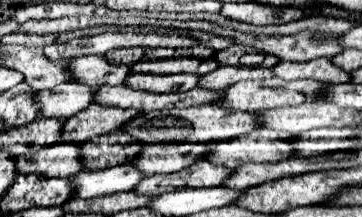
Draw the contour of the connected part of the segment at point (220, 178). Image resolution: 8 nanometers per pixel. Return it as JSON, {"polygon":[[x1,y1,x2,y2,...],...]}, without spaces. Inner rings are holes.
{"polygon":[[199,160,191,168,169,174,167,178,173,178,173,180,181,178,191,188,213,188,213,186,223,186,223,182,231,174,233,174,233,170,229,170,229,168,221,168,217,164,209,164,207,160]]}

